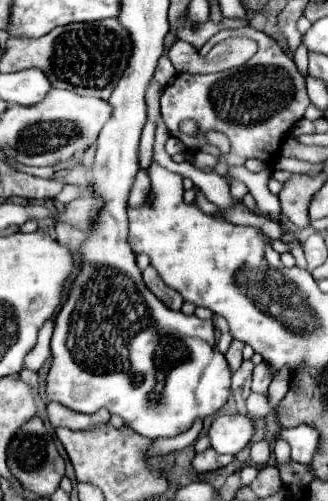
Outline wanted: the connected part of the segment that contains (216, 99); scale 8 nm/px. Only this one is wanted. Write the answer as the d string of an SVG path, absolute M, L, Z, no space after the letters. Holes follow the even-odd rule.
M244 26L238 30L220 30L216 36L212 36L200 50L202 56L206 56L214 44L228 36L248 36L258 42L258 52L242 66L234 70L224 70L216 74L178 74L174 84L170 84L162 92L162 120L168 126L170 134L180 138L186 148L202 150L208 154L218 156L216 172L226 176L230 166L244 164L246 158L260 158L264 162L272 162L278 158L280 144L286 140L284 134L290 130L290 126L300 120L310 104L310 98L306 94L306 80L298 72L292 56L288 56L268 34L254 30L252 26ZM182 120L196 120L200 126L198 136L186 136L178 130L178 124ZM204 132L222 132L228 136L232 150L230 154L218 154L216 146L210 146L206 142Z

